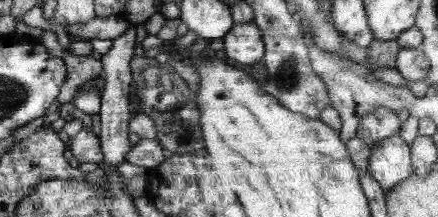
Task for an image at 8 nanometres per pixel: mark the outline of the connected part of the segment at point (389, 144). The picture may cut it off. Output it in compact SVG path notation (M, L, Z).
M399 134L377 141L370 148L370 173L384 193L389 193L395 185L412 176L411 147Z

